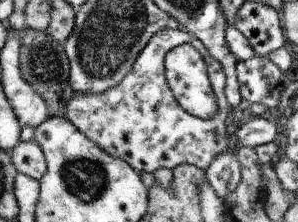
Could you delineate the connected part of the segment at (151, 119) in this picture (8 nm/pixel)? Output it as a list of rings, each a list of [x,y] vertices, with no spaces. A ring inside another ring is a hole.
[[[162,29],[137,58],[133,72],[114,88],[103,93],[73,91],[66,103],[64,118],[68,119],[86,138],[113,157],[129,163],[138,172],[154,174],[158,169],[172,169],[190,164],[206,170],[208,165],[228,150],[226,119],[228,101],[225,95],[226,75],[222,65],[209,53],[194,34],[182,29]],[[189,44],[205,60],[212,91],[218,101],[218,111],[210,119],[194,117],[182,109],[166,82],[164,59],[166,53],[180,45]]]

